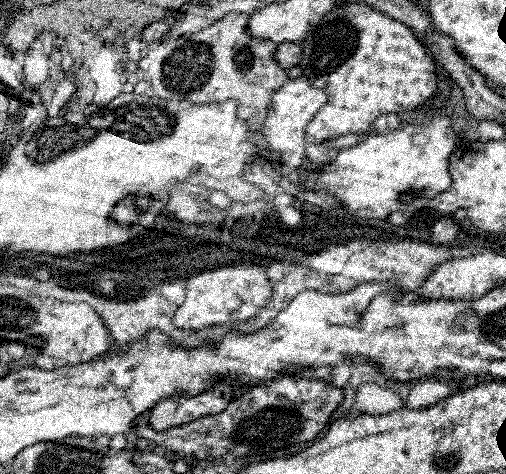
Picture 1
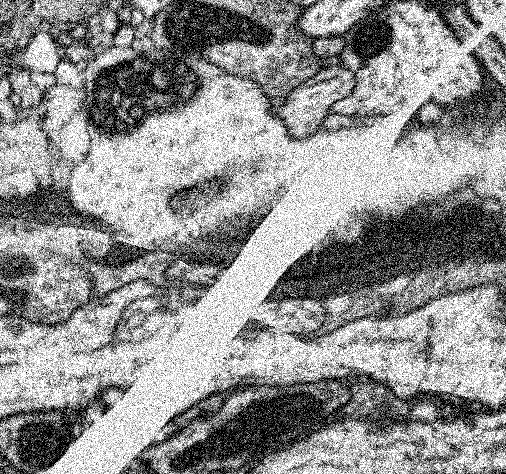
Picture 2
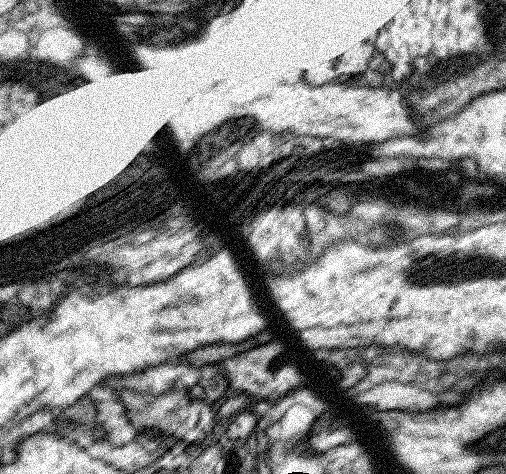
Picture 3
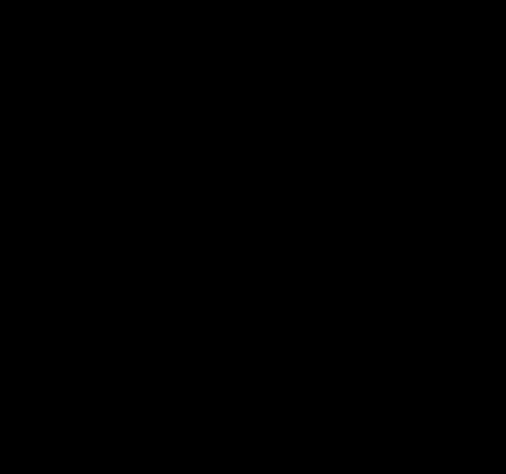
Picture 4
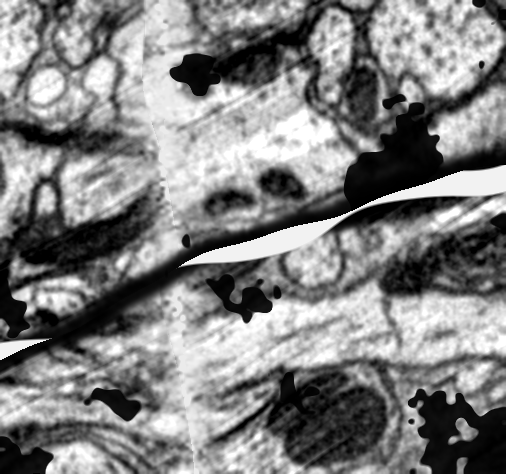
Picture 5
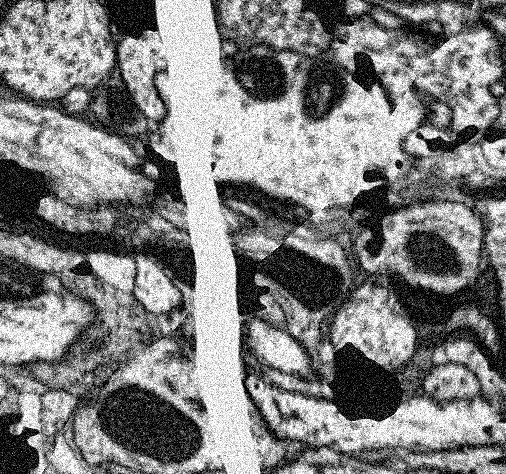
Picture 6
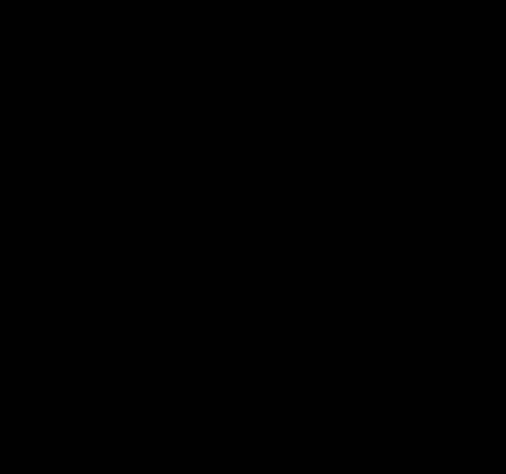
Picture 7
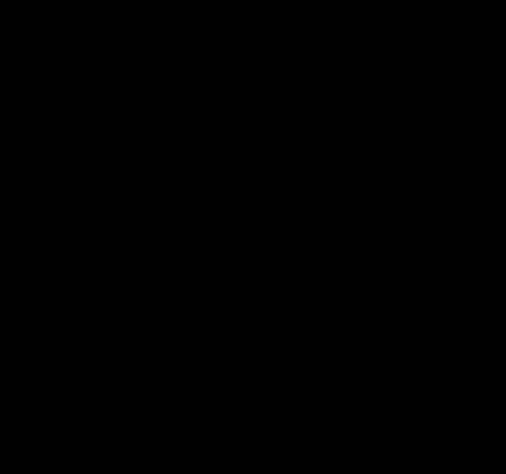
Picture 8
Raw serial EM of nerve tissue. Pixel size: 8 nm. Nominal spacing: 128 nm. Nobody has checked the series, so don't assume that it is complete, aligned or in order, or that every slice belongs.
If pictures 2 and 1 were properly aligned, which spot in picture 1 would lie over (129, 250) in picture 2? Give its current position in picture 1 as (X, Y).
(141, 286)

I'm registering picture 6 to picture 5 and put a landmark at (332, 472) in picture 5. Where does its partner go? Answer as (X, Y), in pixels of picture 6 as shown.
(146, 465)

